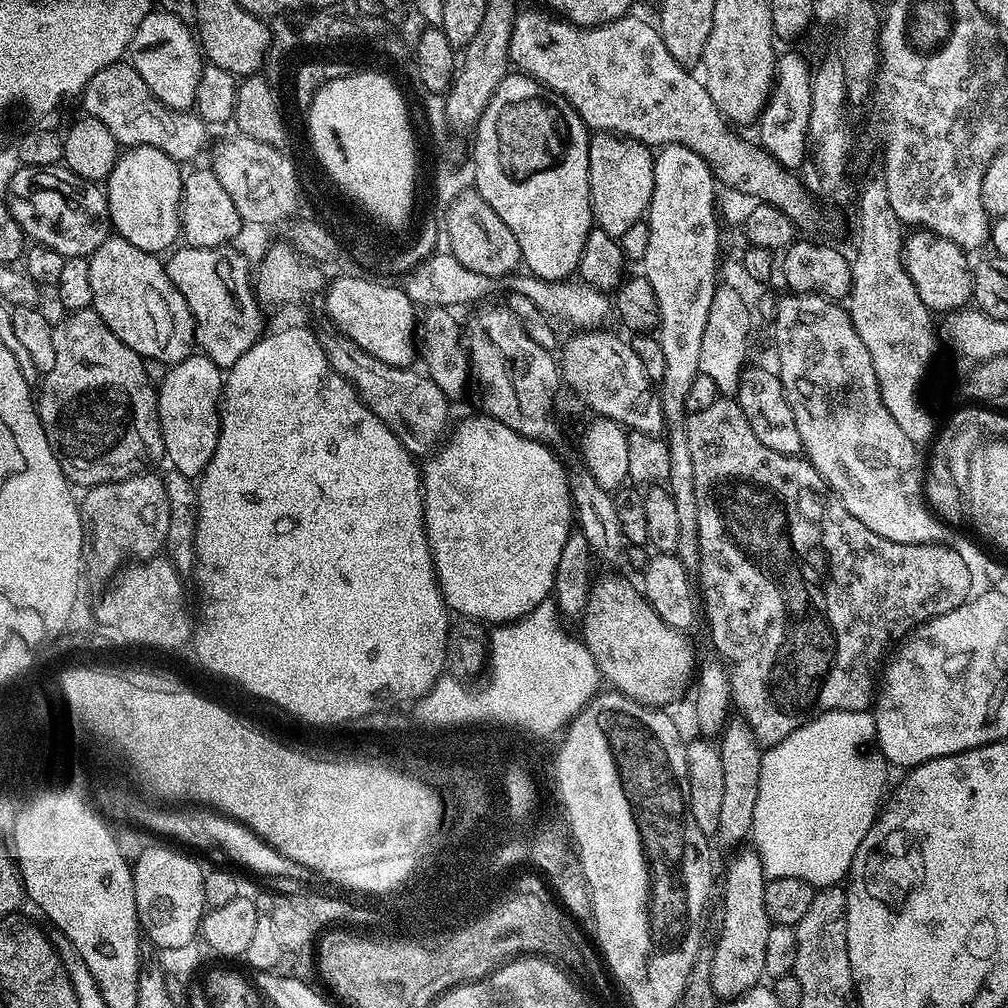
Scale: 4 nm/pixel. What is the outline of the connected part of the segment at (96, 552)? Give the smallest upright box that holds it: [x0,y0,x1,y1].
[82,475,170,577]

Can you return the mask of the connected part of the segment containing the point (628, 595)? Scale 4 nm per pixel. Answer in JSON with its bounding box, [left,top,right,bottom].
[586,578,698,708]

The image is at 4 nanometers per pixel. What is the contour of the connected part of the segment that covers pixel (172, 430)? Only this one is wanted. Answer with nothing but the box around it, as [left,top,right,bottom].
[156,354,224,478]

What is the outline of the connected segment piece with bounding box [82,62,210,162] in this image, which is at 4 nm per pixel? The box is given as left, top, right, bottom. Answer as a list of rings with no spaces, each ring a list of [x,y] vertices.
[[[117,62],[98,70],[94,78],[83,90],[84,112],[93,116],[110,134],[114,134],[117,145],[137,148],[148,146],[157,148],[170,159],[177,162],[196,160],[208,144],[209,125],[205,124],[195,111],[173,112],[164,104],[159,104],[151,90],[142,82],[142,78],[131,63]]]

